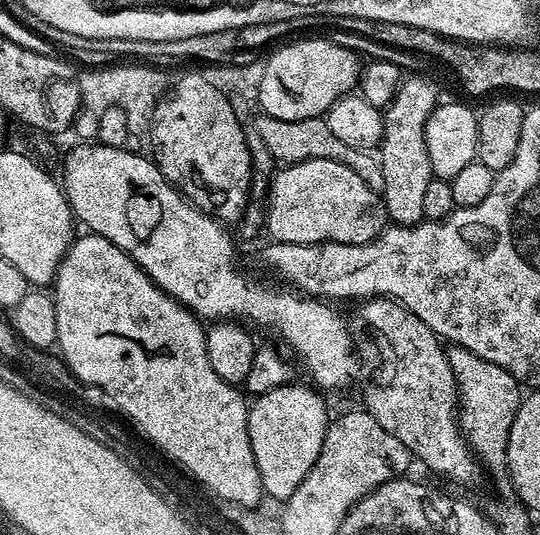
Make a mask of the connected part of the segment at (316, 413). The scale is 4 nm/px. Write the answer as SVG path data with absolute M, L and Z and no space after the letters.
M293 381L283 383L281 387L271 387L266 393L255 396L248 408L250 449L254 449L254 461L258 461L262 485L266 485L276 495L287 495L299 482L300 475L310 473L314 461L318 461L318 453L322 453L322 441L328 432L330 414L328 415L328 407L324 404L325 396L315 386L307 386L303 387L300 381Z

